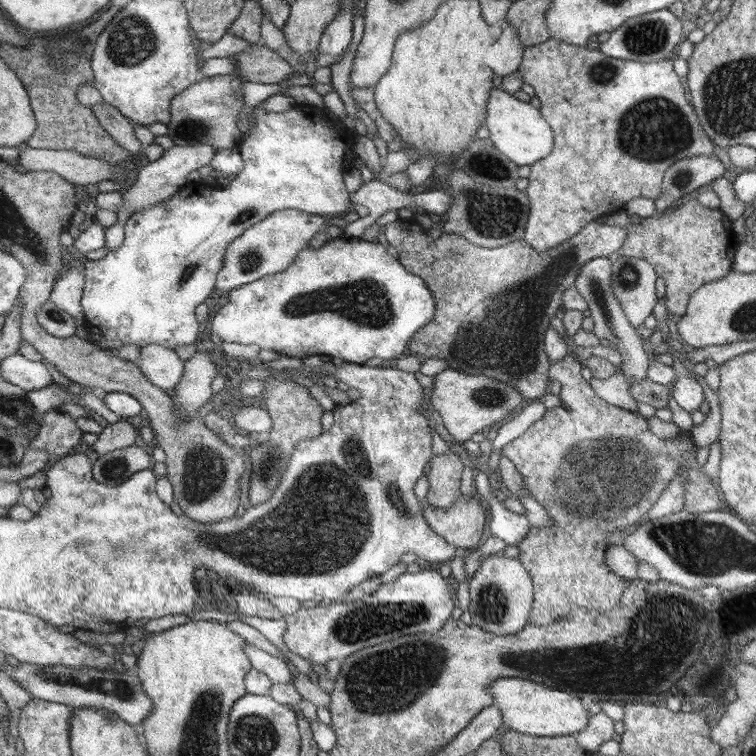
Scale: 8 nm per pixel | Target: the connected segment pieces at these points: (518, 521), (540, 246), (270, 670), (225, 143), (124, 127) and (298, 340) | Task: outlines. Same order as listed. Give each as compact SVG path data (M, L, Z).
M490 491L481 497L481 501L489 509L489 536L504 541L507 546L516 546L529 532L529 523L524 514L515 514L505 510L505 507L495 499Z
M551 38L535 46L523 47L517 72L525 84L533 87L534 95L540 100L538 109L541 111L542 117L547 122L551 122L551 130L555 130L555 134L553 134L555 136L555 150L551 150L551 154L547 158L543 158L543 162L537 161L531 165L528 185L525 189L528 196L529 219L525 223L522 239L538 252L561 245L563 241L574 237L591 220L596 220L599 216L611 215L611 200L613 200L613 210L615 211L617 208L621 208L627 200L639 198L639 196L655 200L661 192L663 175L674 162L697 155L711 156L713 154L713 144L711 144L710 138L707 138L706 133L703 134L703 130L699 128L698 117L693 114L693 108L687 104L679 76L671 70L671 62L667 58L647 63L618 60L605 56L599 50L589 50Z
M245 642L243 649L250 661L250 668L265 675L271 684L292 684L292 667L288 662L269 655L251 643Z
M207 77L175 96L170 101L170 121L166 124L166 135L171 142L181 147L210 144L214 152L236 148L243 139L237 128L237 118L243 108L242 81L237 77Z
M106 102L93 105L91 110L94 111L95 118L106 129L107 134L123 147L128 154L133 156L142 148L142 144L135 138L132 124L116 108L109 106Z
M341 236L335 240L325 241L322 246L314 249L307 246L297 254L295 260L289 268L284 271L273 273L265 277L258 278L256 281L239 285L237 288L230 290L223 296L220 302L220 308L213 314L211 320L210 334L215 334L221 341L237 342L239 344L255 344L263 350L272 350L279 355L285 355L291 359L298 359L305 356L325 355L334 362L347 362L357 365L364 365L369 358L382 358L384 362L388 358L397 358L405 350L405 344L409 342L419 329L422 329L434 316L435 302L433 295L430 293L426 283L418 275L411 274L407 271L402 263L393 260L389 254L381 252L381 244L371 244L371 242L362 239L351 239Z

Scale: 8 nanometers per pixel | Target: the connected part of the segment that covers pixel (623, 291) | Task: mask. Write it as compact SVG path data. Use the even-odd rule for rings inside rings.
M619 255L614 261L611 286L630 323L637 327L651 314L655 297L654 267L639 258Z

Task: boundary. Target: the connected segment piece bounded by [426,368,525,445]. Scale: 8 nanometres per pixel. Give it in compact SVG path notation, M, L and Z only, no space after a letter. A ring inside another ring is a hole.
M450 368L433 376L433 387L426 398L441 417L441 423L453 442L461 445L470 440L472 434L486 431L489 425L511 416L512 411L525 401L521 391L515 390L510 383L497 382L484 376L471 376Z

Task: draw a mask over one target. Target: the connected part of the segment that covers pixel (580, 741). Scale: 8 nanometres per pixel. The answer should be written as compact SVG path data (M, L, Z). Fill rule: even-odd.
M602 711L589 717L589 722L584 728L574 733L574 739L577 744L588 751L590 754L595 753L599 745L613 736L612 720Z

